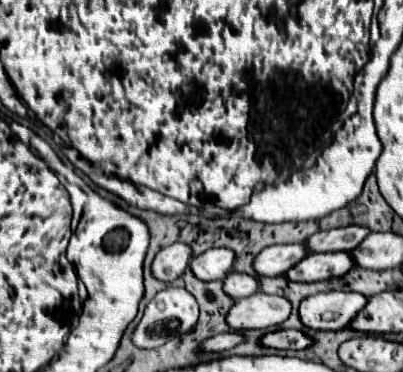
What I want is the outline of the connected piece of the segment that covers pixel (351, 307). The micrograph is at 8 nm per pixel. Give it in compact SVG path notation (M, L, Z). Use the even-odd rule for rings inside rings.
M321 292L299 306L299 318L313 330L341 330L365 306L367 298L357 292Z

